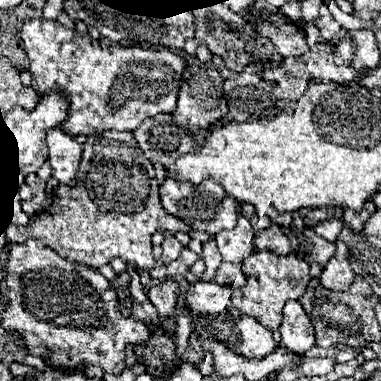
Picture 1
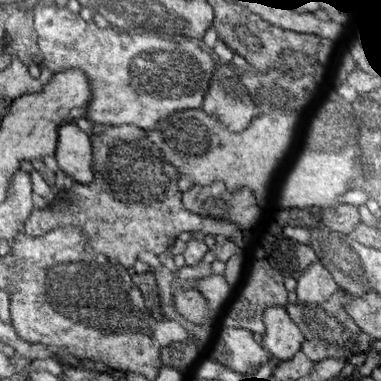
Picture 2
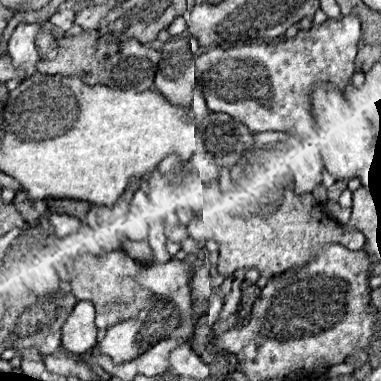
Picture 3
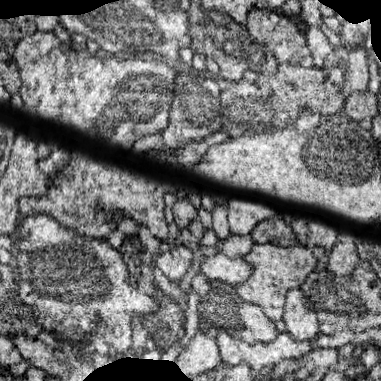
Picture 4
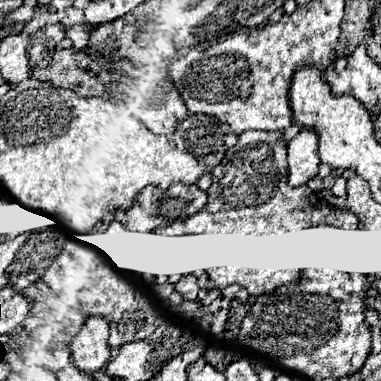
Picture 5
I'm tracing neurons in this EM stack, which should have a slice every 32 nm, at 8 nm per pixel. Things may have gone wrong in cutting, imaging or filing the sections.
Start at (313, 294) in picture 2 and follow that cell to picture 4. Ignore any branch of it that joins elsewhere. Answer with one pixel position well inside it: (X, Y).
(343, 259)

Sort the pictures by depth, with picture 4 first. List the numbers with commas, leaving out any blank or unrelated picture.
4, 1, 3, 5, 2

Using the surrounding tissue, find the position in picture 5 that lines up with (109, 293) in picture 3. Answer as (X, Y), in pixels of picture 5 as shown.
(125, 308)

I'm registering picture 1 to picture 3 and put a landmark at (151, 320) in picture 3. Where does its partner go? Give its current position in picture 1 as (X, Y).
(226, 319)

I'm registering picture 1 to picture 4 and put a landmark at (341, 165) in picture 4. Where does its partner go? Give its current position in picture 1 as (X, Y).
(354, 128)

